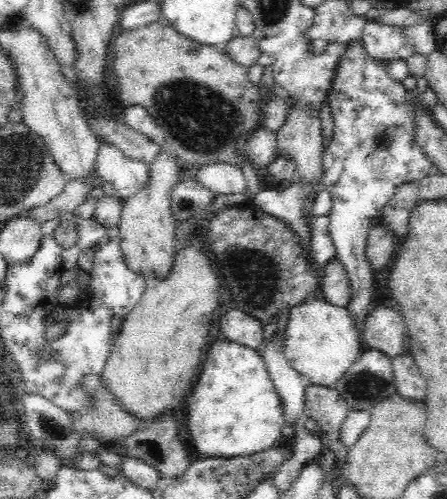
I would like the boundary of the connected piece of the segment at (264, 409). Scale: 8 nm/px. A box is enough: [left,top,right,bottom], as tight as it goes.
[185,340,285,458]

